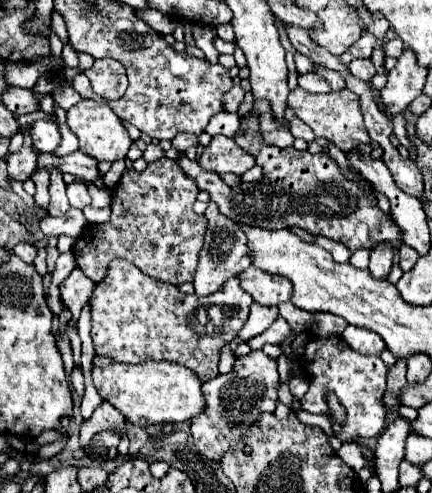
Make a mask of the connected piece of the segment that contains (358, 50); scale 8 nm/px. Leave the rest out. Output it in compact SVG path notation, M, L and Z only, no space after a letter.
M364 31L362 37L360 37L360 39L358 39L358 41L356 41L356 43L340 57L340 61L348 67L352 59L358 59L358 57L370 57L374 45L376 45L376 39L374 39L372 34Z

